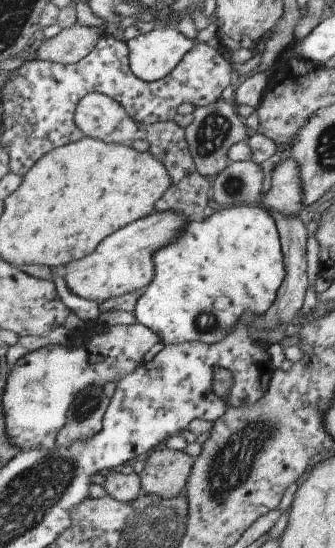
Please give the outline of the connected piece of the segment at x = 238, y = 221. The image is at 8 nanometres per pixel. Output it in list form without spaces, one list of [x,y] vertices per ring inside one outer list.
[[[248,205],[243,206],[231,206],[229,208],[214,211],[212,215],[204,217],[202,221],[195,221],[194,219],[187,219],[184,229],[180,229],[180,233],[164,247],[156,249],[152,253],[152,279],[150,283],[146,285],[146,288],[142,290],[142,295],[136,299],[132,315],[136,318],[138,324],[144,325],[147,329],[150,329],[152,333],[158,335],[158,339],[162,341],[162,345],[166,343],[185,343],[188,341],[202,341],[202,343],[216,343],[222,339],[222,335],[228,333],[228,329],[234,327],[234,323],[238,321],[240,315],[244,313],[252,313],[252,315],[262,315],[268,307],[274,301],[276,296],[276,289],[282,283],[284,278],[284,267],[281,253],[281,246],[278,238],[278,231],[276,230],[276,223],[274,219],[268,215],[267,211],[262,207],[250,207]]]

